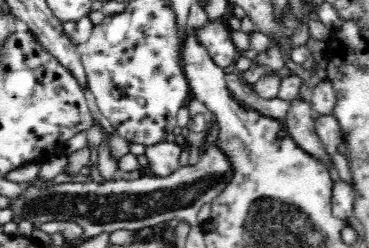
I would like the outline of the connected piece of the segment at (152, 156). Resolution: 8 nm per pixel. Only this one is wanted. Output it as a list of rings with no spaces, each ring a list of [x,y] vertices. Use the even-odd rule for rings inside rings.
[[[162,141],[161,143],[146,147],[144,156],[148,160],[148,170],[156,177],[163,177],[181,166],[179,158],[186,145],[178,145],[177,143]]]

